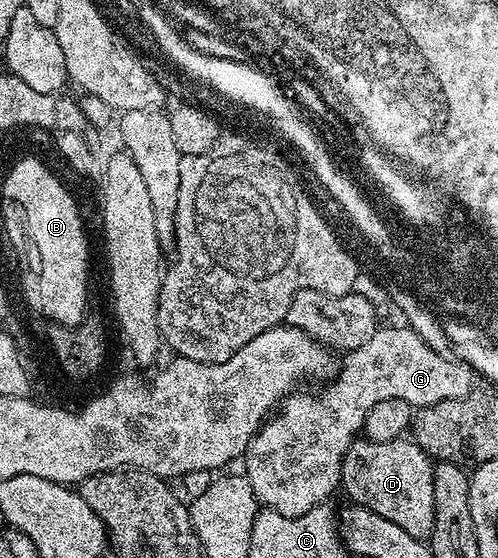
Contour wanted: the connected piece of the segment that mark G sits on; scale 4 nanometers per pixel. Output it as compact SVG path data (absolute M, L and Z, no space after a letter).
M407 325L401 327L376 328L376 331L360 349L344 354L338 371L327 383L325 391L321 393L294 392L281 402L278 409L266 423L259 428L258 433L251 439L243 456L244 475L253 486L255 499L265 506L279 513L283 517L303 516L318 506L322 506L327 497L340 488L341 465L349 445L360 434L365 416L373 405L390 398L405 401L412 408L427 407L439 401L451 401L472 394L471 377L473 370L467 363L462 363L454 357L441 355Z

